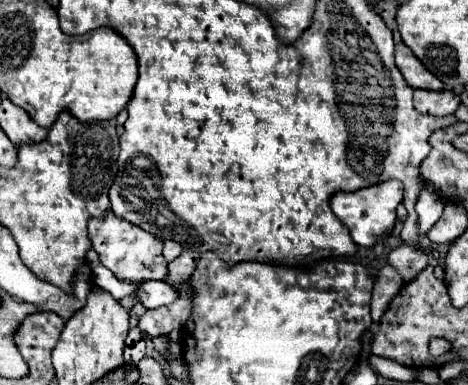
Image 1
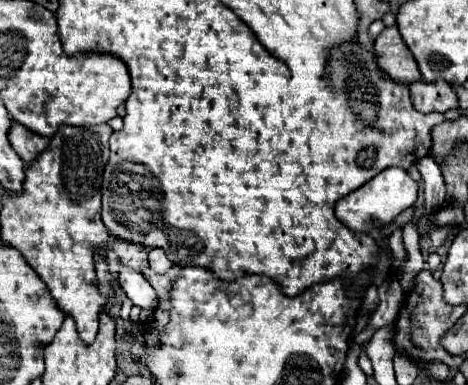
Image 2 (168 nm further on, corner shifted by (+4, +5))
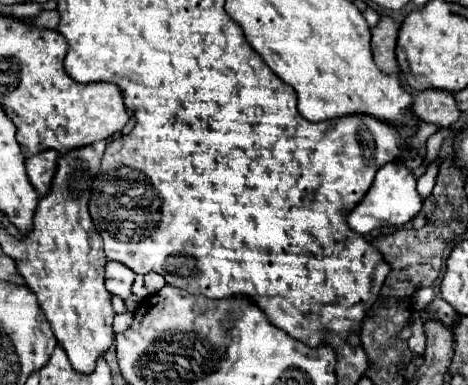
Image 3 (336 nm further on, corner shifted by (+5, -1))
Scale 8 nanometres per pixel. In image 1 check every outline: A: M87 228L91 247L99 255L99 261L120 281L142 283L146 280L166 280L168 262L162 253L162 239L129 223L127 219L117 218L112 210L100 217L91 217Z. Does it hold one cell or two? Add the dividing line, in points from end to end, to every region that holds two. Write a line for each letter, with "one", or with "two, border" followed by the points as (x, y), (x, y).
A: one

